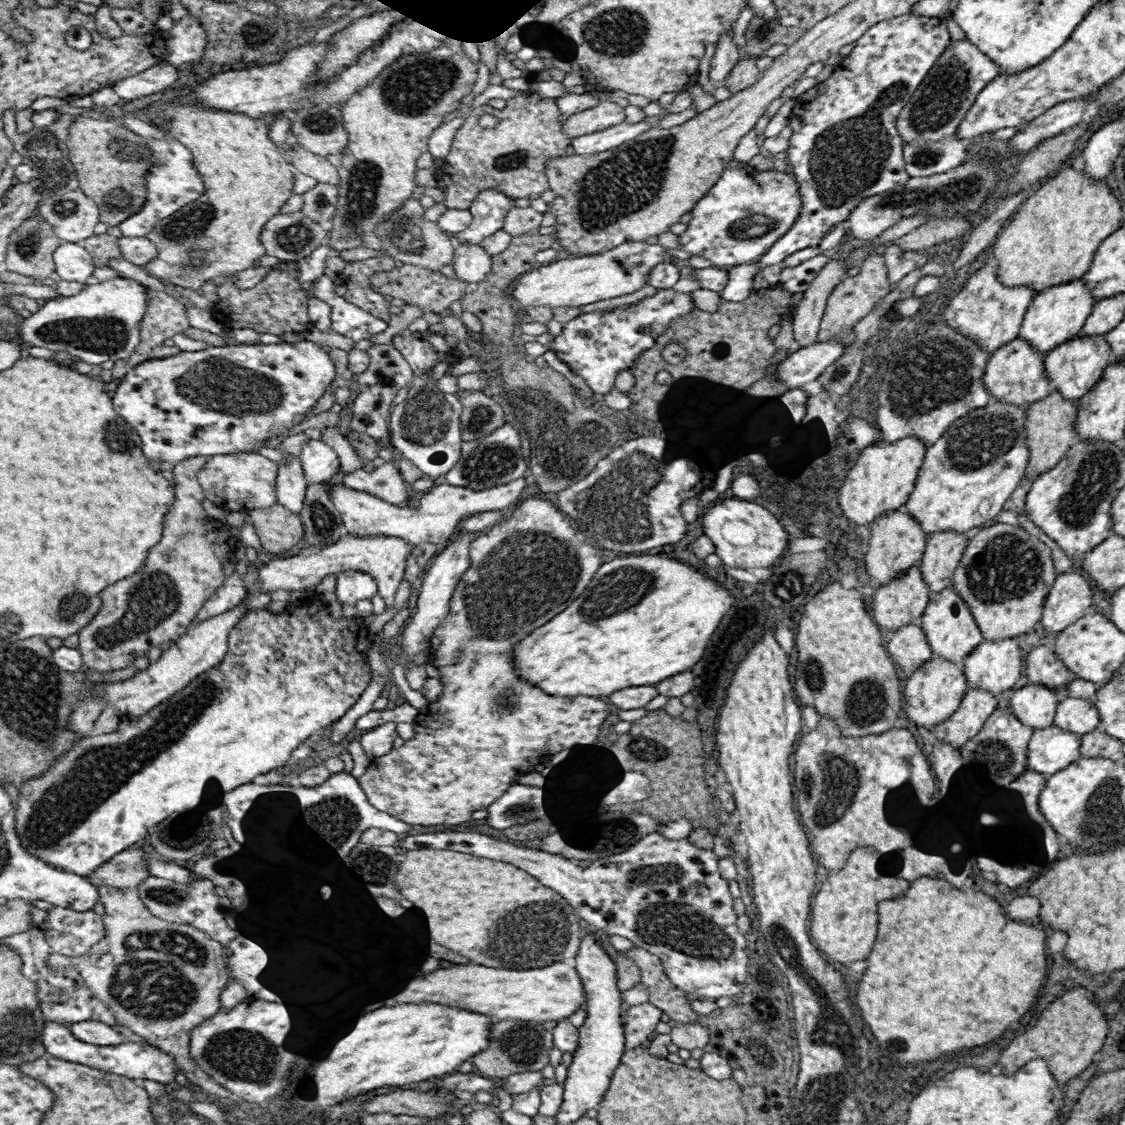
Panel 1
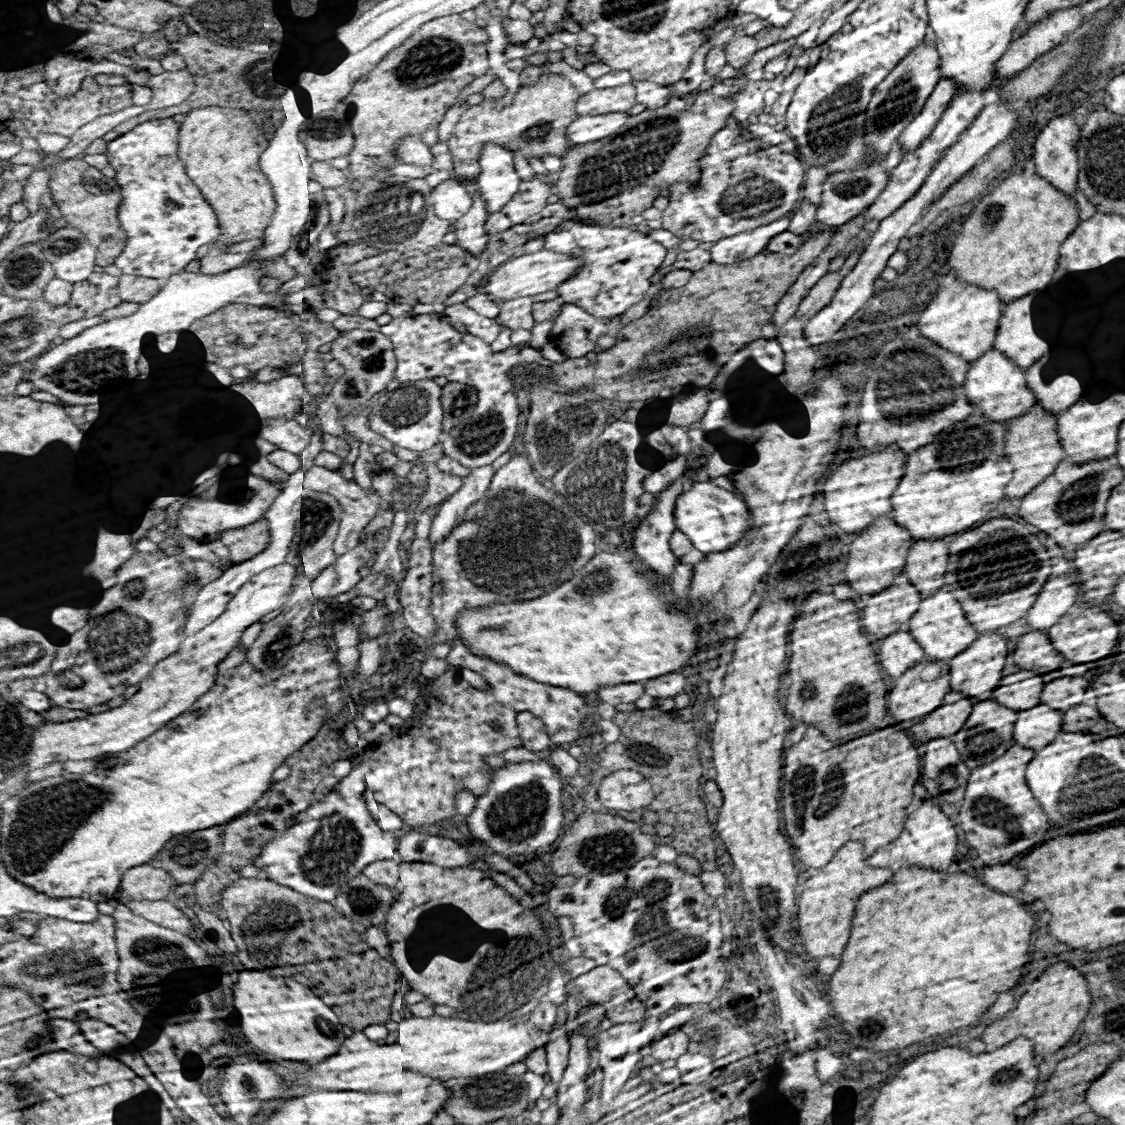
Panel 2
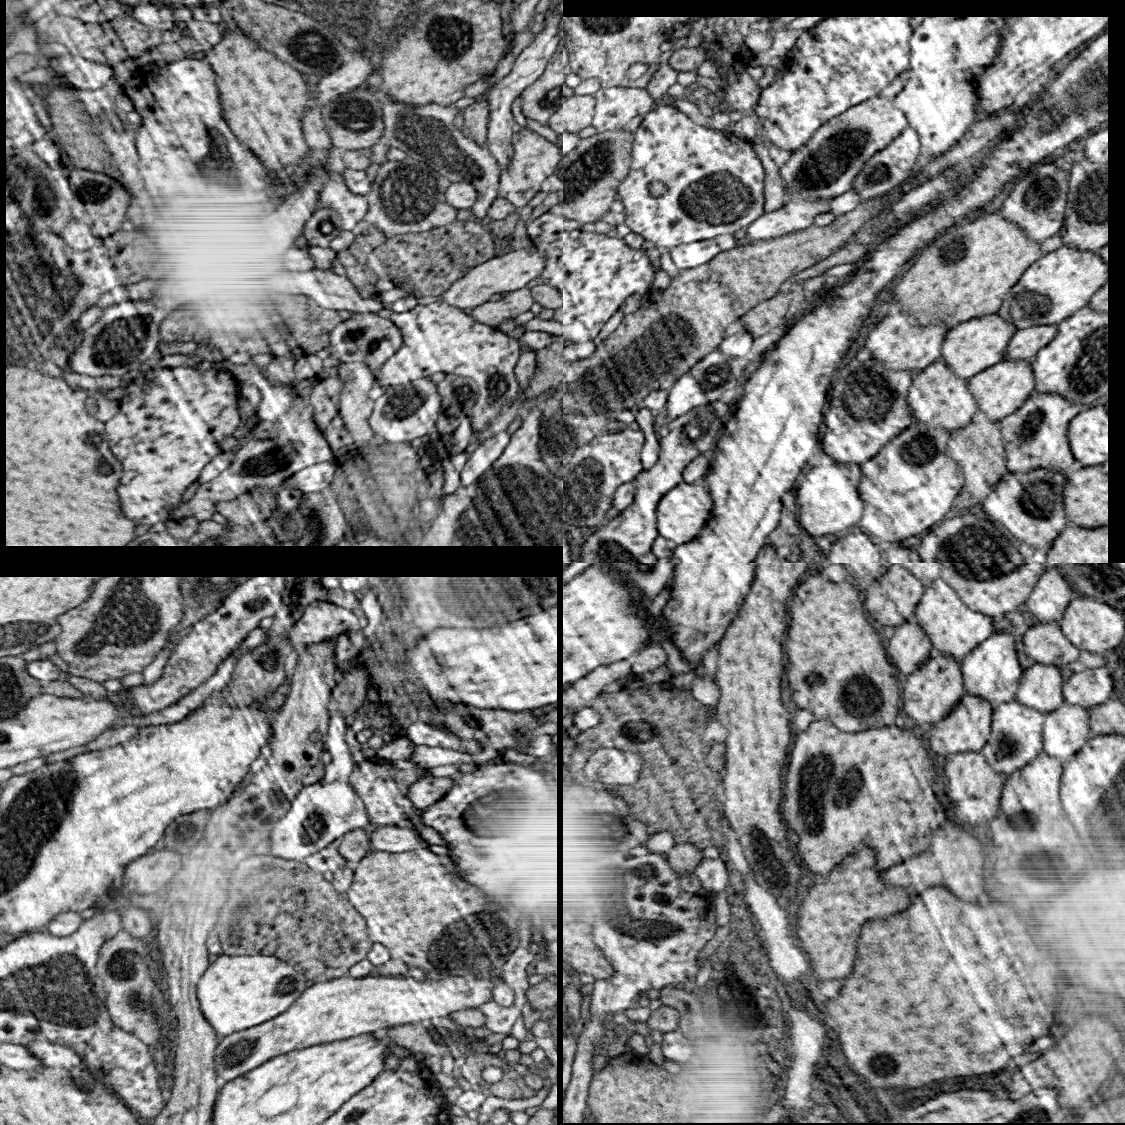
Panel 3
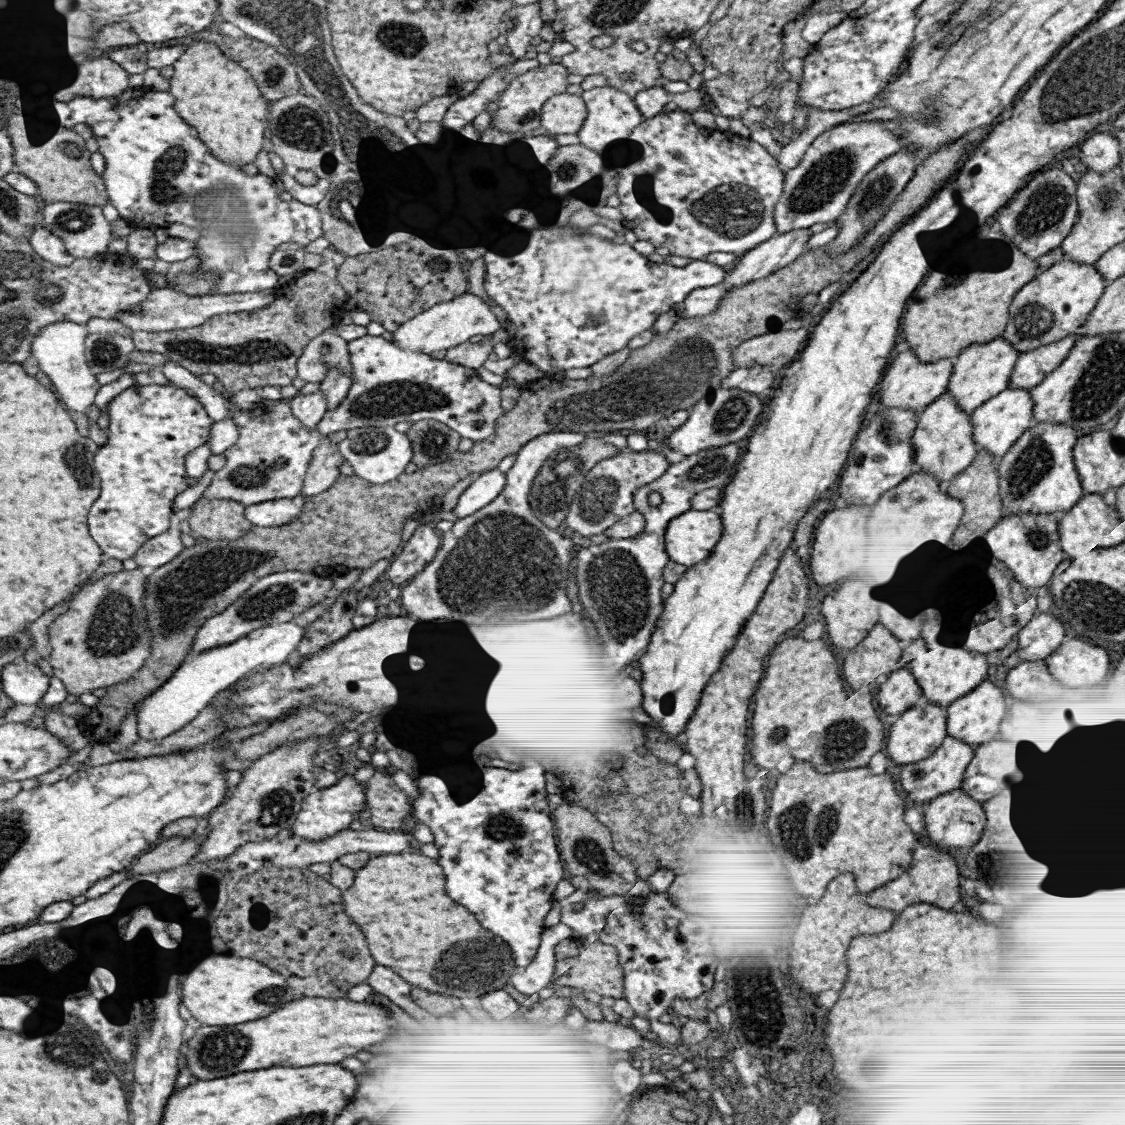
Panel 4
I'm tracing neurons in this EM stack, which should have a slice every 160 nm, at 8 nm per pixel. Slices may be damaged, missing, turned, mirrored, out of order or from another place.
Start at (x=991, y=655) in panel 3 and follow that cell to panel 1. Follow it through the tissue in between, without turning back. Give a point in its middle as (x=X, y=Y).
(x=995, y=666)

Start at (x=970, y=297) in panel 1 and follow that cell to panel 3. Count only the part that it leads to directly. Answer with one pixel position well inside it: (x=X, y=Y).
(x=900, y=343)

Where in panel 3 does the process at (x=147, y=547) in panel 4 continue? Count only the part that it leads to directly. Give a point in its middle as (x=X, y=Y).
(x=267, y=464)

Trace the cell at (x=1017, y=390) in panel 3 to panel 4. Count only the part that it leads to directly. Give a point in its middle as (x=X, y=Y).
(x=995, y=426)

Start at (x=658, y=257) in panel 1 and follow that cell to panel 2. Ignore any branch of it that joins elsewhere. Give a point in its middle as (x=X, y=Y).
(x=541, y=271)

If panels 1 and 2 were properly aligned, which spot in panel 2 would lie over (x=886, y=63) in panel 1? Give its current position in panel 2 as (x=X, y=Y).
(x=867, y=41)

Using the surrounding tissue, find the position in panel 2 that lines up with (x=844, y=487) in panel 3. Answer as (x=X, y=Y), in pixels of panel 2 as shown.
(x=869, y=498)

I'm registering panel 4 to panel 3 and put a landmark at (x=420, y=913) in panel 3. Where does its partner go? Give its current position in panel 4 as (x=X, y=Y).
(x=430, y=932)

